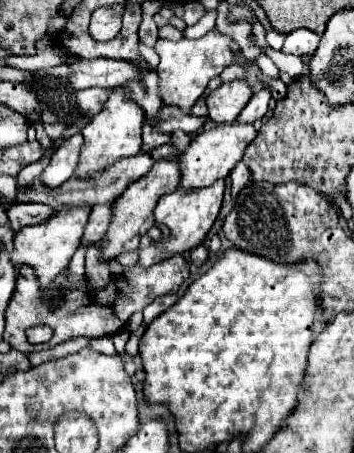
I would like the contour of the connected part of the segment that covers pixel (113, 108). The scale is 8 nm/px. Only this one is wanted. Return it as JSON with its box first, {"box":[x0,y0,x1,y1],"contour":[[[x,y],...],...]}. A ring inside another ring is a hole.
{"box":[74,88,144,180],"contour":[[[114,88],[106,108],[94,116],[94,120],[90,124],[84,126],[82,136],[84,136],[84,146],[80,152],[80,164],[74,172],[74,176],[78,180],[92,180],[98,172],[110,168],[112,164],[116,164],[120,158],[128,158],[128,156],[136,156],[142,148],[142,122],[144,122],[144,112],[142,108],[128,100],[122,88]]]}

